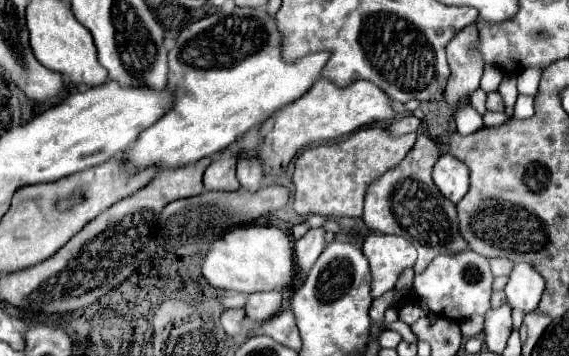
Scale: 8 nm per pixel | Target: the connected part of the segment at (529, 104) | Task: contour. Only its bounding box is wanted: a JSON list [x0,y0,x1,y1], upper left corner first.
[513,96,533,120]

